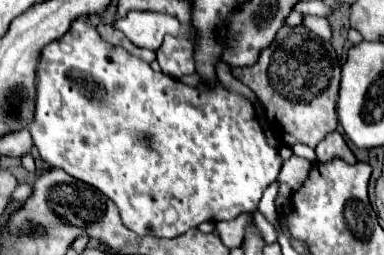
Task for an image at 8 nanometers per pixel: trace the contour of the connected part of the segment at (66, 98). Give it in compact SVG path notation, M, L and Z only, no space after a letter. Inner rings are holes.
M76 18L72 22L70 30L62 38L50 42L46 48L40 50L40 60L38 60L34 84L36 84L36 106L34 106L34 120L28 124L28 130L32 134L32 140L34 140L34 146L40 154L40 158L44 162L48 162L50 166L62 168L64 172L68 172L76 180L82 180L82 182L98 188L102 194L106 194L118 206L124 226L128 230L136 232L138 236L176 238L176 236L182 236L184 232L188 232L190 228L196 228L202 222L234 220L242 212L256 212L264 190L278 178L280 168L284 164L278 150L266 142L266 136L264 136L260 122L256 118L256 110L246 96L242 96L238 92L230 92L222 86L218 86L218 88L192 88L192 86L182 84L176 78L162 74L162 72L154 72L150 68L150 64L132 56L128 50L102 40L96 26L92 26L88 22L88 18Z

